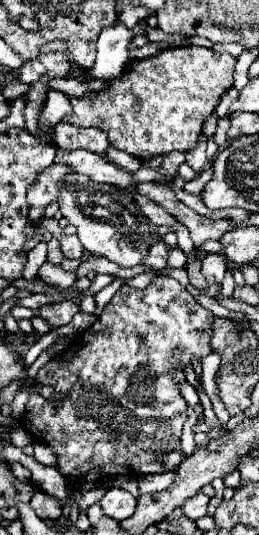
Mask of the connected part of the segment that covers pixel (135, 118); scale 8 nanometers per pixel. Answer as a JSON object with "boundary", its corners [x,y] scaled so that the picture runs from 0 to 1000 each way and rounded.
{"boundary":[[[653,88],[622,99],[568,107],[568,110],[521,110],[506,114],[475,140],[436,148],[398,170],[382,174],[336,174],[328,181],[282,181],[282,215],[243,222],[305,237],[375,237],[421,252],[421,267],[444,279],[467,279],[544,301],[645,290],[660,282],[737,282],[761,271],[761,260],[776,252],[784,226],[830,207],[830,196],[846,196],[853,178],[900,163],[900,125],[907,110],[884,99],[838,99],[799,88]]]}

